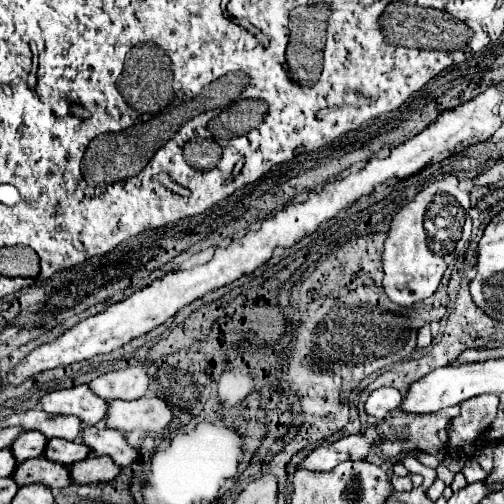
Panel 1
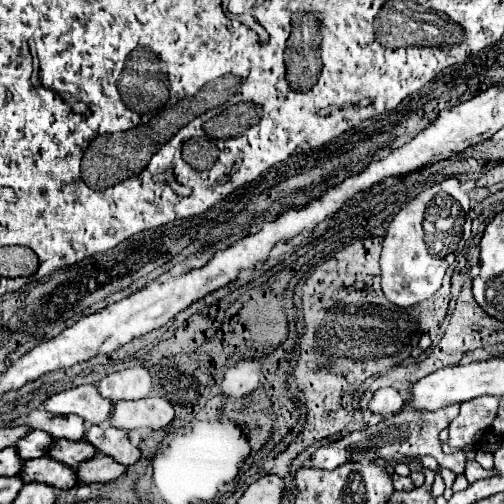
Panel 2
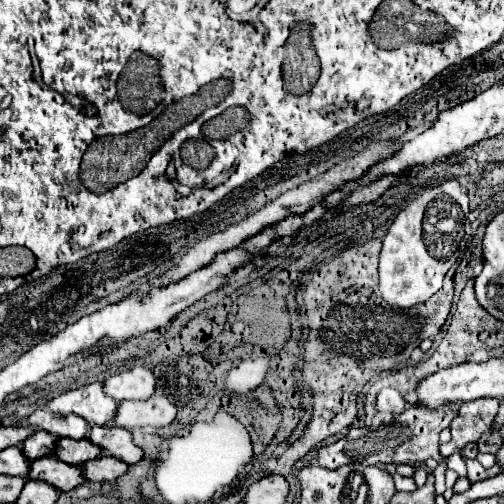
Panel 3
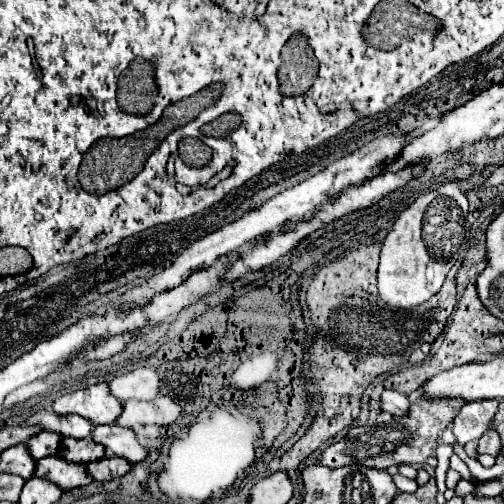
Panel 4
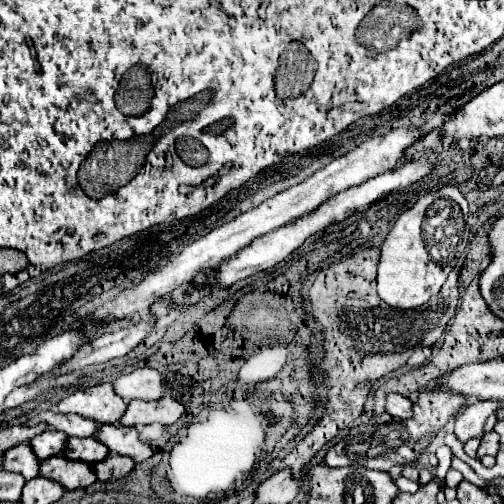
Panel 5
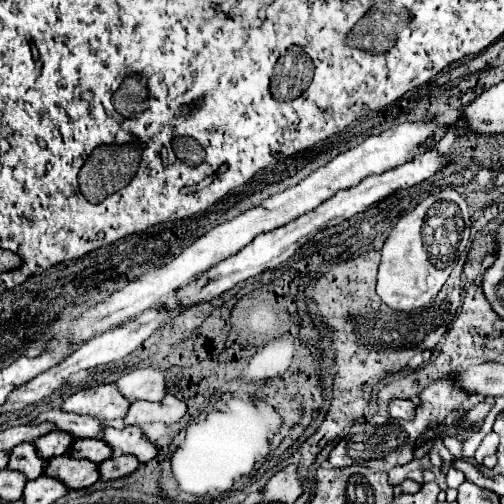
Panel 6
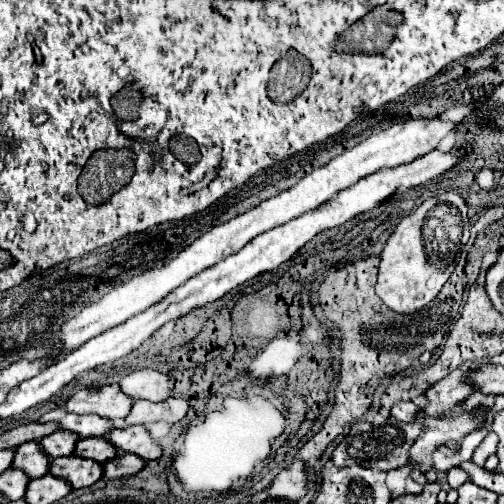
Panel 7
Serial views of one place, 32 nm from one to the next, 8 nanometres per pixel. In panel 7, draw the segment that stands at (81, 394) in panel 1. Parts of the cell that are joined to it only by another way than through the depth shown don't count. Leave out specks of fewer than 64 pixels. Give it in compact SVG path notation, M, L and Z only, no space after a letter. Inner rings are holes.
M108 384L102 388L82 388L64 404L68 412L74 414L98 414L108 420L126 418L132 400L120 392L118 384Z

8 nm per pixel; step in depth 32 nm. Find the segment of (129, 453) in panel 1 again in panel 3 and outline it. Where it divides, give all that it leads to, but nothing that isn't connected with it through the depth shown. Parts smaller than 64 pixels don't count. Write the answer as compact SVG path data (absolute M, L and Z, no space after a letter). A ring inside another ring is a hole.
M92 426L88 440L104 450L106 456L118 458L124 464L136 464L142 458L142 448L132 442L132 434L114 426Z

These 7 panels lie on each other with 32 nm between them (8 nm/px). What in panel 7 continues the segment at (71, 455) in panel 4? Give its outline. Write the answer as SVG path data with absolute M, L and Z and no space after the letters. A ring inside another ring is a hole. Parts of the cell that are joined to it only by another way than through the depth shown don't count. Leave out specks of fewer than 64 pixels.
M96 436L96 438L78 440L76 448L74 448L74 456L90 458L90 460L96 460L96 462L104 464L104 462L108 462L116 456L116 450L112 450L112 444L108 444L108 440Z

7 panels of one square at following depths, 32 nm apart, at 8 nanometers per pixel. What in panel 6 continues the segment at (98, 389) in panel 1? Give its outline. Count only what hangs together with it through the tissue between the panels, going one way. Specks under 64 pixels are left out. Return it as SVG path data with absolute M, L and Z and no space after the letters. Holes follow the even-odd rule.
M140 368L134 370L122 378L118 378L116 382L118 392L126 398L126 400L150 400L150 402L158 402L166 396L168 388L166 388L166 380L162 376L160 370L154 368Z

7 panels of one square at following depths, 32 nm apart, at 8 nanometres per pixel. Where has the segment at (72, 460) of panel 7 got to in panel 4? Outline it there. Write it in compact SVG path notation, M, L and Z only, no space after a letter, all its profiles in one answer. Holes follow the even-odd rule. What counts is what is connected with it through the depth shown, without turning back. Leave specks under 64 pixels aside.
M46 456L46 458L38 460L36 468L34 468L34 476L48 480L62 490L80 488L80 486L86 486L92 482L92 478L88 476L88 472L82 464L72 464L58 456Z

